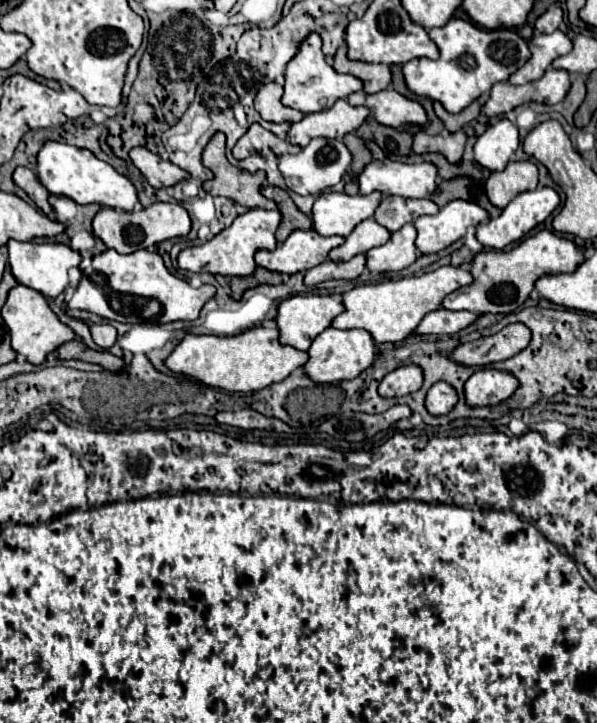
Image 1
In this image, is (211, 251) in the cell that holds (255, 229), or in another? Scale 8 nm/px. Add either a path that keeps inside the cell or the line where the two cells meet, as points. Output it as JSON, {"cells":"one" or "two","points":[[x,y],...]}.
{"cells":"one","points":[[231,242]]}

